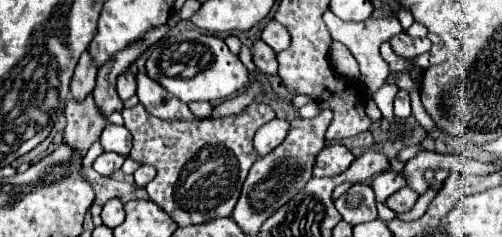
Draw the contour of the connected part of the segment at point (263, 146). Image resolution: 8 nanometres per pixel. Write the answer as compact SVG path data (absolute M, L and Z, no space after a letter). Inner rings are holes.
M273 119L265 123L257 133L255 133L255 149L259 155L271 153L289 133L289 121L283 119Z

